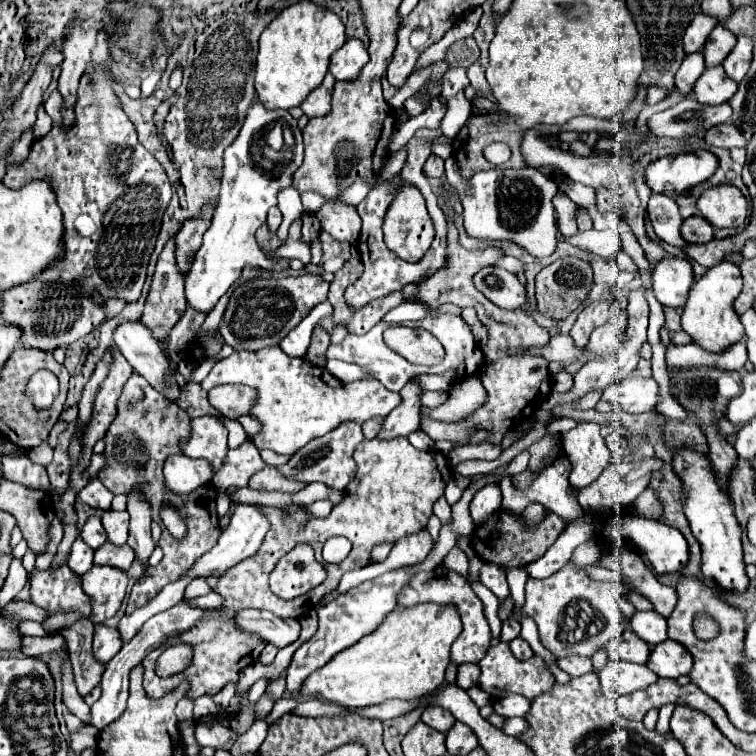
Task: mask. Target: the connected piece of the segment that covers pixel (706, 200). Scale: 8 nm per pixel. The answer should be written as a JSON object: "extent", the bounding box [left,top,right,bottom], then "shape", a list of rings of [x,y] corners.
{"extent":[698,183,748,229],"shape":[[[730,183],[706,189],[698,199],[698,211],[718,229],[740,227],[748,215],[748,201],[742,191]]]}

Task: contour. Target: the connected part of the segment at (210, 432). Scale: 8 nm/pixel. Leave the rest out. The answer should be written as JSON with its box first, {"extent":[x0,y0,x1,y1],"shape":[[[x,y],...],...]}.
{"extent":[180,417,228,473],"shape":[[[194,417],[190,421],[190,437],[180,441],[180,451],[186,457],[194,459],[206,459],[214,473],[222,467],[226,455],[228,455],[228,431],[216,417]]]}

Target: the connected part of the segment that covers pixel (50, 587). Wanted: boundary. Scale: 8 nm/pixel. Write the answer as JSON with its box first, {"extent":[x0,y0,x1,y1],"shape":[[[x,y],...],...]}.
{"extent":[28,563,92,635],"shape":[[[66,563],[58,565],[56,569],[48,567],[46,571],[40,571],[34,567],[30,573],[28,593],[30,593],[30,601],[34,605],[48,611],[48,617],[42,621],[42,627],[48,631],[48,635],[58,633],[60,629],[76,623],[76,621],[88,619],[92,613],[92,599],[82,589],[82,577],[78,573],[72,573],[72,569]]]}

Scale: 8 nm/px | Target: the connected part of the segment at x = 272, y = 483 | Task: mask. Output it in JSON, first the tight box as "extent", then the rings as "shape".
{"extent":[248,469,304,493],"shape":[[[264,469],[264,471],[258,471],[250,477],[248,481],[248,487],[250,489],[258,489],[258,491],[282,491],[282,493],[296,493],[304,487],[304,483],[286,483],[284,477],[274,471],[274,469]]]}

